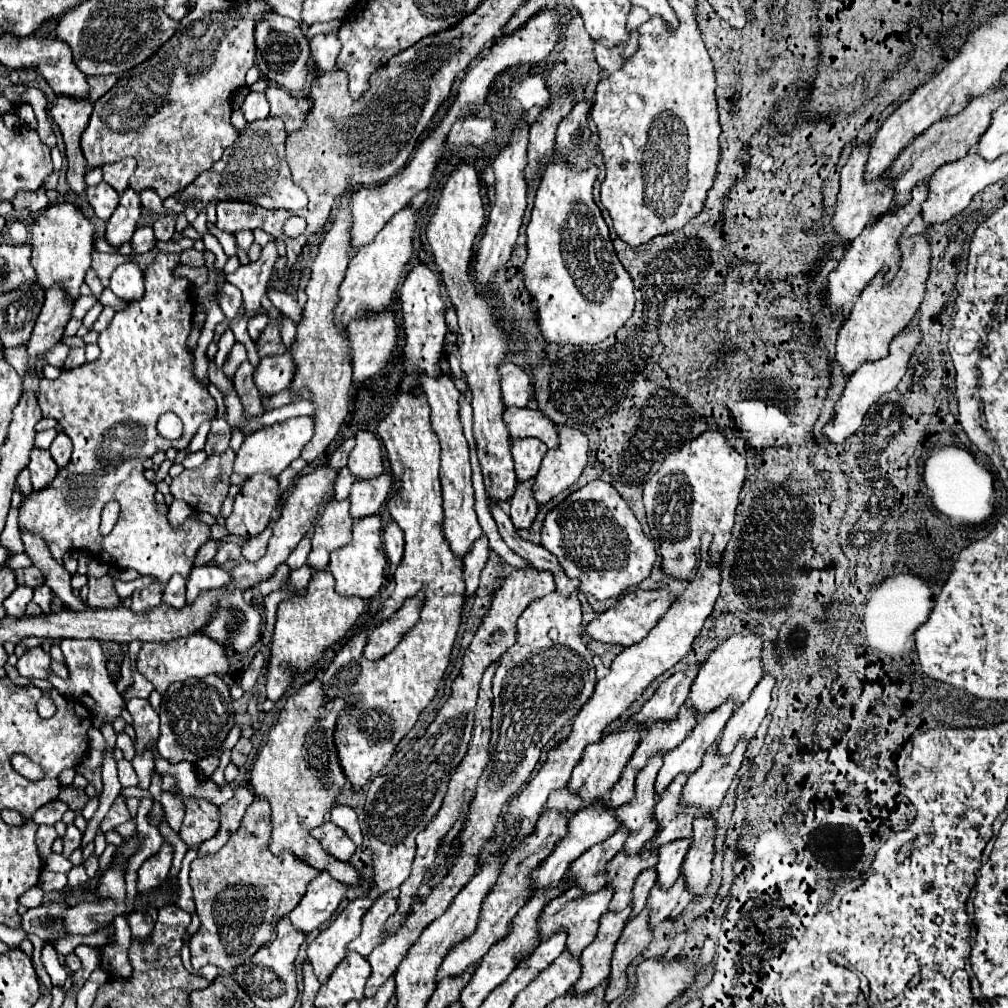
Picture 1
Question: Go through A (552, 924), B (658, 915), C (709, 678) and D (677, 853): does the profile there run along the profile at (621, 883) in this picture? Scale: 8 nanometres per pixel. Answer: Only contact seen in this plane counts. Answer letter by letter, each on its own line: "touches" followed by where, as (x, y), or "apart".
A: touches (612, 895)
B: apart
C: apart
D: touches (657, 858)

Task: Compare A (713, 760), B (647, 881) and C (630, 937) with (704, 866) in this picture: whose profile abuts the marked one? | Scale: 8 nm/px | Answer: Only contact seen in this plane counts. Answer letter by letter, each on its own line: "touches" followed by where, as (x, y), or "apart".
A: touches (705, 815)
B: apart
C: apart

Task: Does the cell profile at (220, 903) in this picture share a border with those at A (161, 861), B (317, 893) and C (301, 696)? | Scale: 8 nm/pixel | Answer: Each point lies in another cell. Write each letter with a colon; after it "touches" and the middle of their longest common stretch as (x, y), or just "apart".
A: apart
B: touches (303, 894)
C: touches (284, 850)

